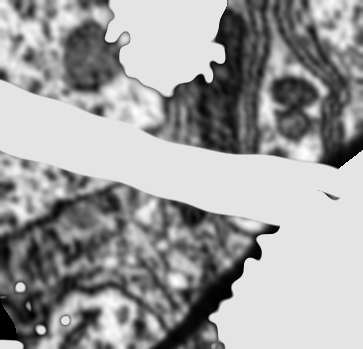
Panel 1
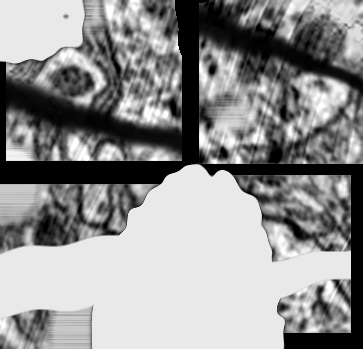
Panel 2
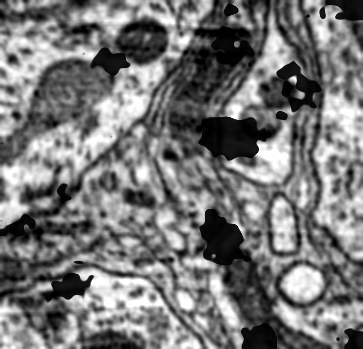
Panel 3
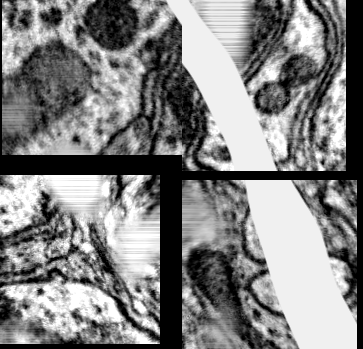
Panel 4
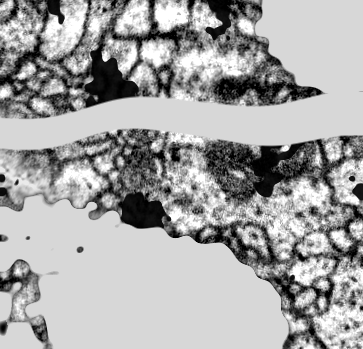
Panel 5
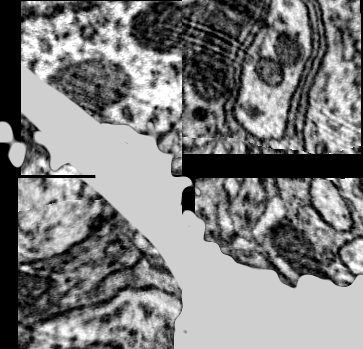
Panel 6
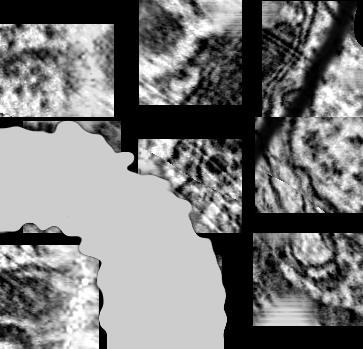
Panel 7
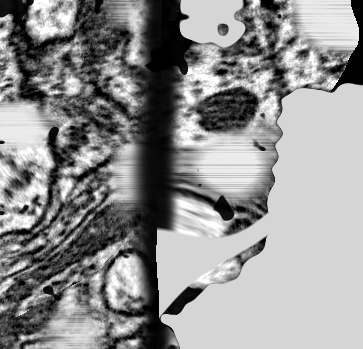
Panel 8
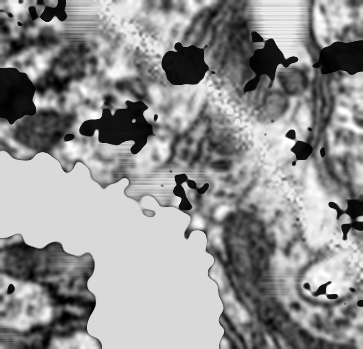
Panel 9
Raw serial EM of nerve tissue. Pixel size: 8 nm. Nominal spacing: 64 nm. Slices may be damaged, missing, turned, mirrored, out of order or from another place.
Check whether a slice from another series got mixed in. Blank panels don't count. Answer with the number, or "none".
5

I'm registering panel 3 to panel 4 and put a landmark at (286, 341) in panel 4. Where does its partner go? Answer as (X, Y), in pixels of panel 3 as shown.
(318, 327)

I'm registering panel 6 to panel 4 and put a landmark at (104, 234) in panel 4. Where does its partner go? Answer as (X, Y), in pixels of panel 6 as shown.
(208, 213)

